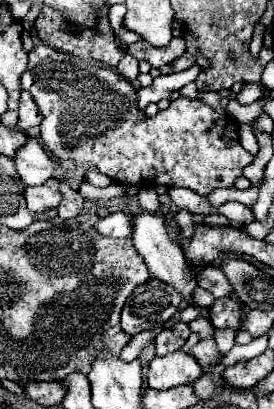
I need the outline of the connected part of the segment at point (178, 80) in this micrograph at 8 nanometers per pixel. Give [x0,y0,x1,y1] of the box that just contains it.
[137,65,201,109]

